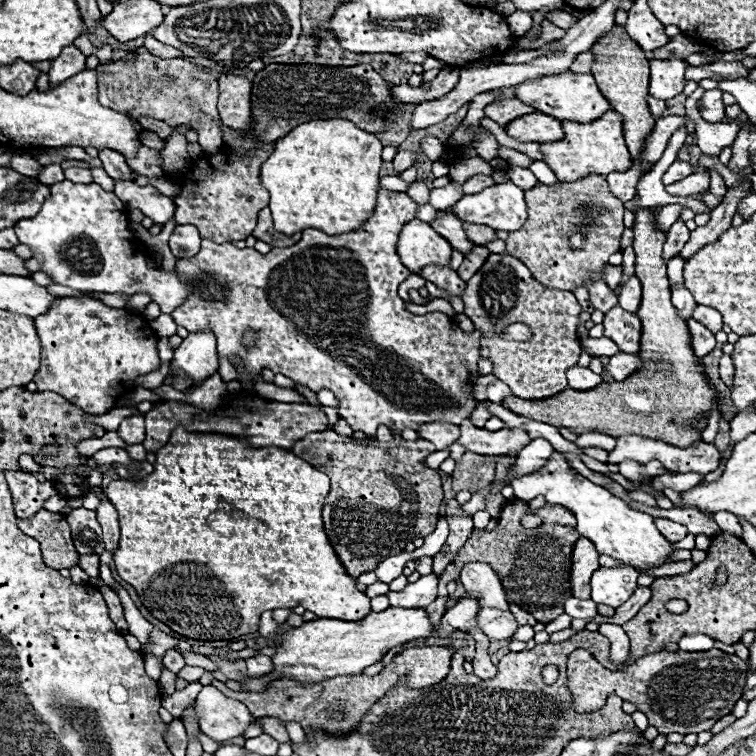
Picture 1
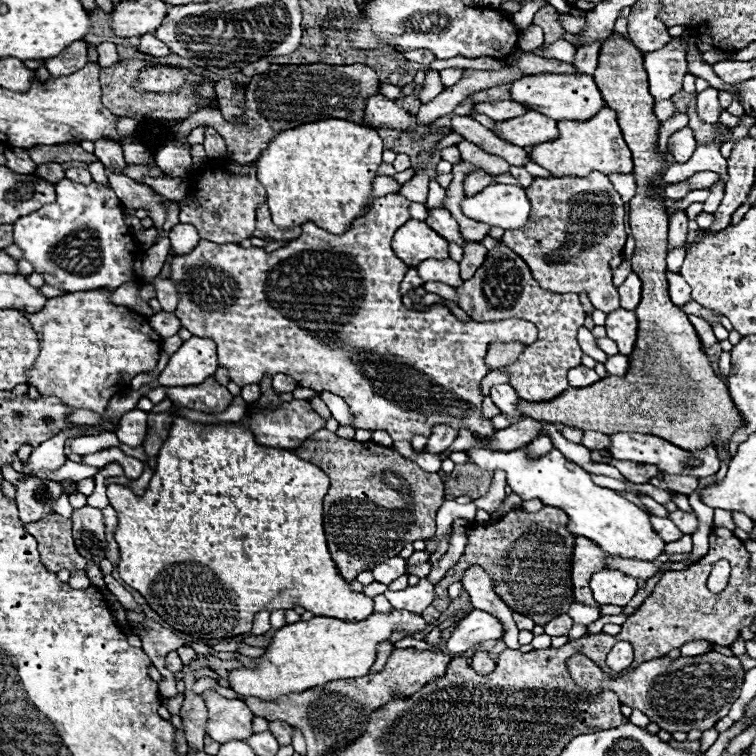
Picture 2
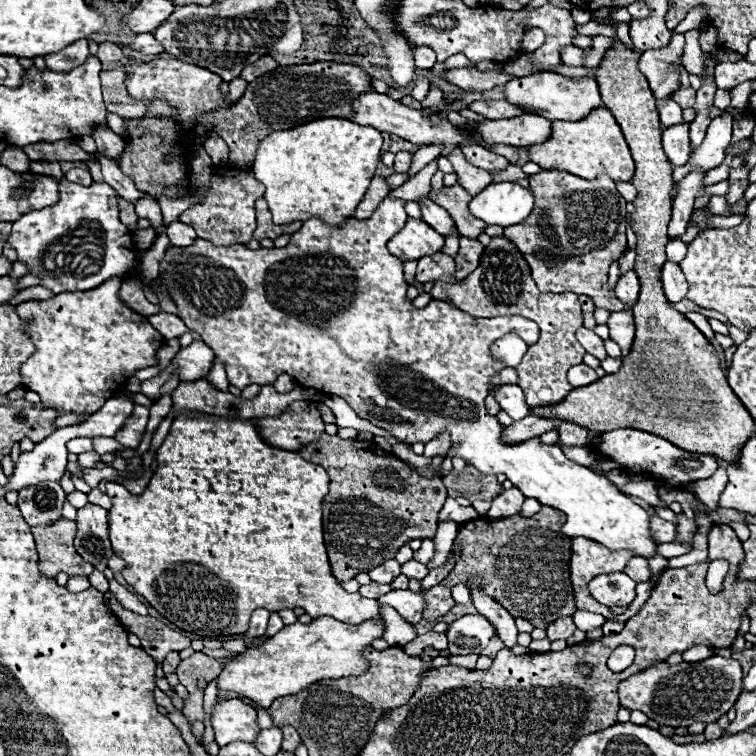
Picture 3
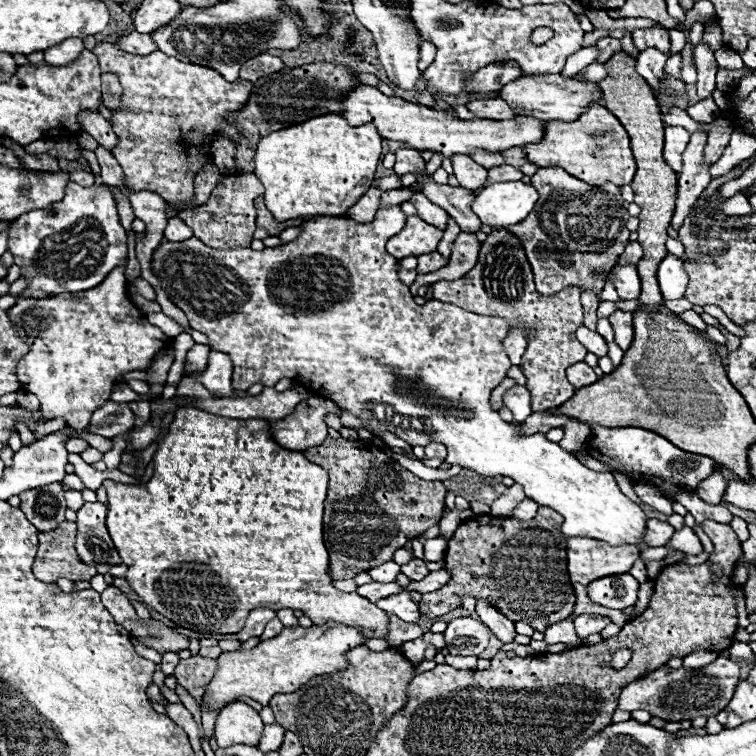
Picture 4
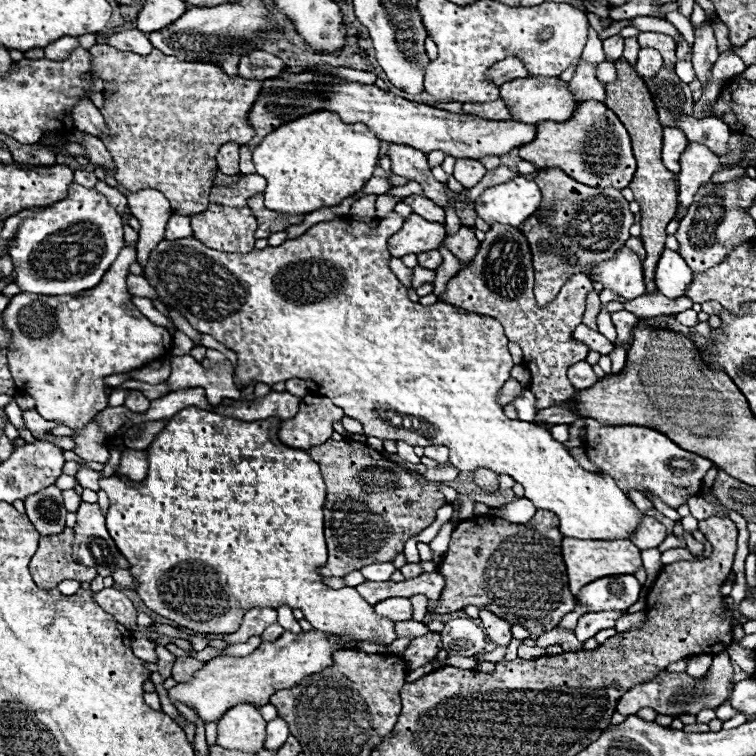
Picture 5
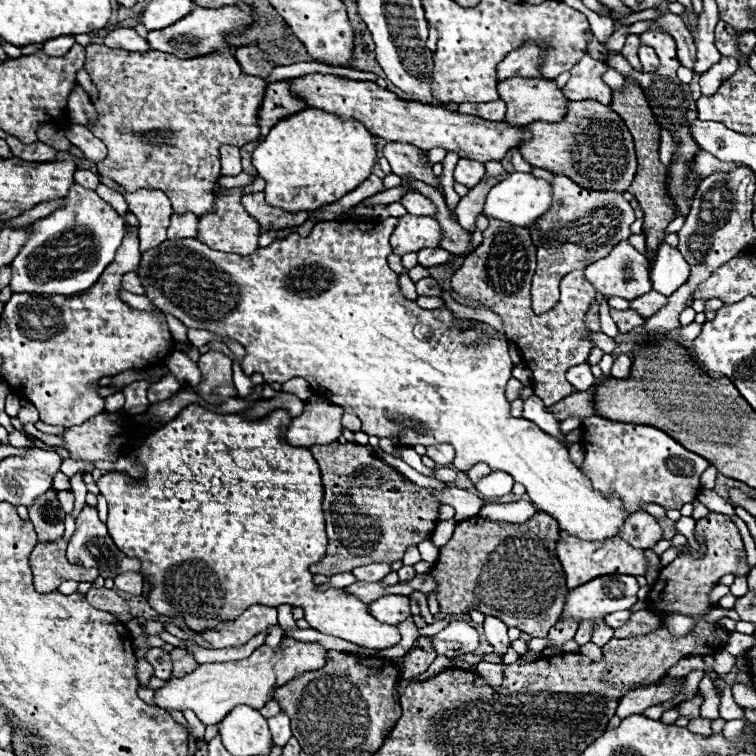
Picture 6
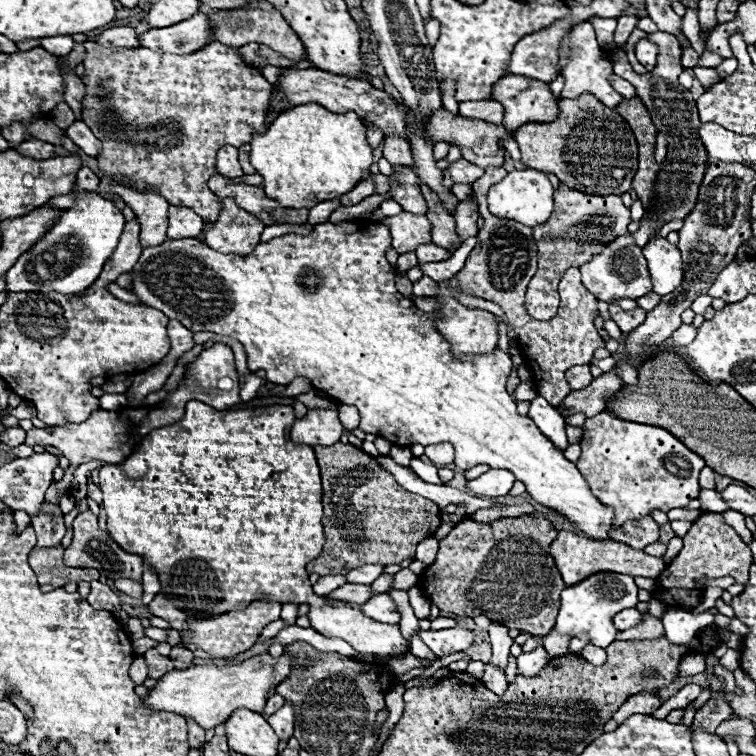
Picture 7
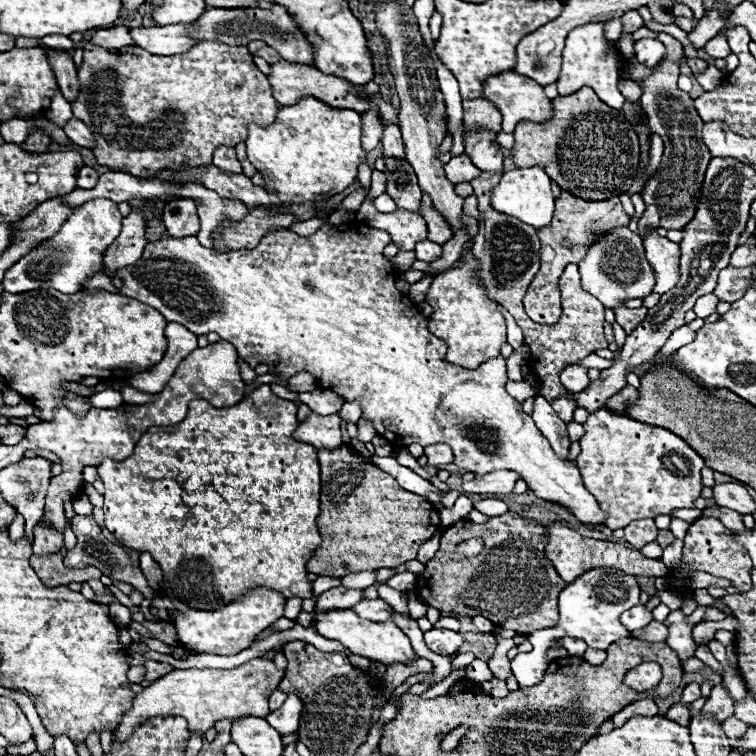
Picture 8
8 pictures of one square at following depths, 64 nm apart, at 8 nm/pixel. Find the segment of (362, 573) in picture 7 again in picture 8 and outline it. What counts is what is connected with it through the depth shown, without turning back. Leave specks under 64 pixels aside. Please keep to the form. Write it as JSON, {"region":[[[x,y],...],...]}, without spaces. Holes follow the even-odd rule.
{"region":[[[366,570],[362,572],[354,572],[352,576],[344,576],[342,578],[342,586],[346,588],[368,588],[372,586],[376,580],[376,570]]]}

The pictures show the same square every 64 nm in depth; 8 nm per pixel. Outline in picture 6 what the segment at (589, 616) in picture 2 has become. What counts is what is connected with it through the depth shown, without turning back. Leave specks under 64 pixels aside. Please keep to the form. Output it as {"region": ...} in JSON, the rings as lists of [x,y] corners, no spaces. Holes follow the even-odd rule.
{"region":[[[630,610],[612,612],[604,617],[604,622],[612,628],[620,628],[631,614]],[[586,620],[586,622],[582,622],[580,624],[580,628],[578,628],[578,634],[574,636],[574,640],[580,644],[580,646],[584,646],[586,642],[590,642],[590,636],[592,636],[592,628],[596,626],[596,622],[590,622],[590,620]]]}

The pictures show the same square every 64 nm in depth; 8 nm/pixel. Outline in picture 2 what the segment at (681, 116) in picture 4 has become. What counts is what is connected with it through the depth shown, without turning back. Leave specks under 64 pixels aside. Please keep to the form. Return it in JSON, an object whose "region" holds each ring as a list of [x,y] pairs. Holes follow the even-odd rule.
{"region":[[[658,100],[654,102],[654,114],[658,116],[658,120],[668,120],[670,116],[676,114],[676,108],[670,100]]]}

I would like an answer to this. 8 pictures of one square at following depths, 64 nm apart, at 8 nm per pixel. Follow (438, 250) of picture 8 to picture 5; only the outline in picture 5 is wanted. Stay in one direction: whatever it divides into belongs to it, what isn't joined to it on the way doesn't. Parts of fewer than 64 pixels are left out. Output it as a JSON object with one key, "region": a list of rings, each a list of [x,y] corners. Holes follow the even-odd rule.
{"region":[[[438,250],[418,254],[418,266],[426,268],[426,270],[436,270],[440,264],[442,264],[442,256],[440,256]]]}

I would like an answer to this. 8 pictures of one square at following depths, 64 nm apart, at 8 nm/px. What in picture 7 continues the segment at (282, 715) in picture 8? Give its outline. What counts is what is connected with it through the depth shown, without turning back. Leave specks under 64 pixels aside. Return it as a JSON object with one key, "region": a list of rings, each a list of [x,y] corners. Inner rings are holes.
{"region":[[[284,704],[276,714],[268,718],[268,724],[274,728],[278,740],[288,740],[294,732],[294,716],[292,716],[292,706]]]}

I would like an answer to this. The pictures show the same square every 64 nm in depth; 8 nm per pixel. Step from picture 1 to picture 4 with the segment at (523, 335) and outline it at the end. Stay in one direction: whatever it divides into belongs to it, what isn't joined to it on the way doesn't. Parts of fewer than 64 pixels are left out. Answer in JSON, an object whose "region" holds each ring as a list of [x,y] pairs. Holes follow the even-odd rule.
{"region":[[[400,206],[380,208],[368,224],[358,224],[352,218],[318,216],[304,222],[296,240],[264,250],[216,250],[194,236],[186,242],[162,242],[154,254],[152,272],[168,298],[186,314],[190,328],[206,334],[212,350],[230,356],[236,390],[248,390],[252,384],[274,386],[282,378],[292,378],[366,420],[376,432],[388,430],[410,446],[442,442],[448,448],[450,464],[460,464],[482,476],[512,478],[538,506],[548,506],[564,516],[562,534],[568,538],[594,538],[612,546],[636,544],[646,550],[648,546],[642,542],[646,514],[620,492],[612,472],[594,472],[582,466],[570,452],[548,442],[540,432],[520,436],[520,426],[504,422],[490,408],[490,392],[512,366],[502,350],[510,322],[478,316],[434,299],[418,306],[408,286],[398,278],[398,260],[386,252],[386,242],[404,228],[404,220],[406,214]],[[380,404],[408,420],[418,420],[420,428],[394,426],[390,420],[376,418],[374,410]]]}

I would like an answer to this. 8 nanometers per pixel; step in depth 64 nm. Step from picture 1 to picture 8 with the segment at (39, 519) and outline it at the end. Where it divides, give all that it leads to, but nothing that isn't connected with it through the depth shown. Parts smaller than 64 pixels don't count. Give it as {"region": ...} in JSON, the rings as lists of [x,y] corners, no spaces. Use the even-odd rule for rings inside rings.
{"region":[[[32,554],[30,558],[32,568],[44,582],[44,586],[66,586],[70,582],[88,582],[92,578],[100,578],[102,572],[98,568],[82,568],[82,570],[72,570],[62,564],[62,554],[48,554],[48,556],[36,556]]]}

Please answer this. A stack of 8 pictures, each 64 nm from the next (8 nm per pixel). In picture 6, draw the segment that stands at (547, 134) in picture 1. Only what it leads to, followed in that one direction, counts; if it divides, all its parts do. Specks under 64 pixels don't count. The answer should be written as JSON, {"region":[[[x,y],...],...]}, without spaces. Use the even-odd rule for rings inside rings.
{"region":[[[306,74],[292,80],[292,92],[314,108],[338,114],[342,120],[354,118],[362,122],[374,136],[388,142],[414,144],[426,152],[432,148],[446,148],[448,152],[456,152],[460,158],[478,160],[482,164],[488,160],[502,160],[510,148],[528,140],[528,130],[522,126],[512,126],[508,122],[492,124],[490,120],[480,120],[478,116],[450,112],[444,106],[400,100],[396,94],[374,82],[356,82],[330,74]]]}

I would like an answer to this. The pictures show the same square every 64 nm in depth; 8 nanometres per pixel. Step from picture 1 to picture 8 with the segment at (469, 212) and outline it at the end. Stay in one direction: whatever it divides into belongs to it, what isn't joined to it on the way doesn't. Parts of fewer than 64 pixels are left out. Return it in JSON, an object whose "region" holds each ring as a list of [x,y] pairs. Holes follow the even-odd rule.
{"region":[[[516,168],[512,172],[504,172],[500,184],[492,190],[492,198],[490,204],[496,212],[502,212],[506,216],[514,216],[524,224],[530,224],[534,228],[542,228],[548,226],[554,214],[554,196],[550,190],[550,178],[548,174],[538,168]]]}

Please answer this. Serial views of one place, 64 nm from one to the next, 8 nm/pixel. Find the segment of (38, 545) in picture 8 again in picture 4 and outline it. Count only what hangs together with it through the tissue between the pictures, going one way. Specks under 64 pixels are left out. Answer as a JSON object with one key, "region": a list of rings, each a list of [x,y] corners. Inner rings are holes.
{"region":[[[56,482],[44,488],[34,488],[32,492],[22,492],[20,510],[40,532],[58,528],[66,520],[64,518],[66,500],[64,500],[62,484]]]}

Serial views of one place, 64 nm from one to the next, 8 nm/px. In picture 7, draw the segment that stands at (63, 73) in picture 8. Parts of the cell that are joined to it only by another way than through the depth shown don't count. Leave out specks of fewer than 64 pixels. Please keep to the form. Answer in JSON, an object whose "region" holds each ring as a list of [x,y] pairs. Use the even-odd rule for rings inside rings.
{"region":[[[64,72],[64,84],[66,84],[66,92],[64,92],[64,100],[66,104],[72,108],[76,120],[80,120],[80,112],[82,112],[82,100],[84,100],[84,84],[82,80],[74,74],[74,72]]]}

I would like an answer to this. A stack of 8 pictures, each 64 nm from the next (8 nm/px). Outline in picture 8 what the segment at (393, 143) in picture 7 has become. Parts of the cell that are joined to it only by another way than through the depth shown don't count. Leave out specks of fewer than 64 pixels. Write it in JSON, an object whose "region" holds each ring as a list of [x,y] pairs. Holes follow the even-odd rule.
{"region":[[[384,126],[384,156],[392,156],[392,158],[406,158],[404,156],[404,142],[400,136],[400,128],[398,126]]]}

